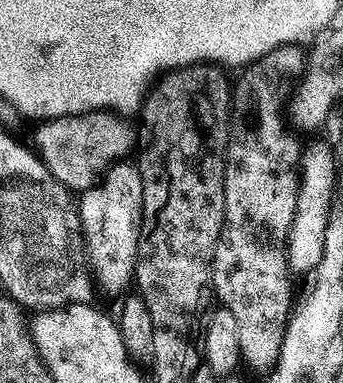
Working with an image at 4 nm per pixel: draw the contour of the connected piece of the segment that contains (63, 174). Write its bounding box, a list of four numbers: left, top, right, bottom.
[43,110,137,190]

